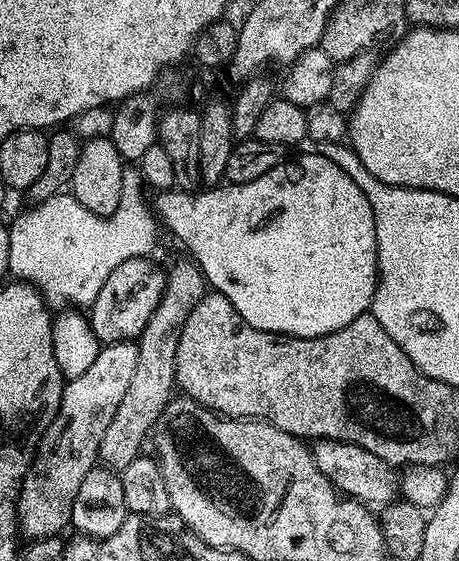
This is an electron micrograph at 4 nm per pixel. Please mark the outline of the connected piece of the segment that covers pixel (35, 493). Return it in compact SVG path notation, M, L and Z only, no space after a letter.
M118 341L115 345L103 345L97 359L93 359L93 363L85 372L70 378L64 384L59 413L43 434L33 458L33 464L23 479L23 490L19 493L19 527L24 538L54 537L62 534L63 528L66 530L70 526L77 491L81 491L81 483L85 475L89 475L89 471L96 468L105 427L113 423L113 415L117 415L117 407L121 407L121 399L125 399L125 391L133 379L133 371L137 371L138 350L138 344L129 341Z

